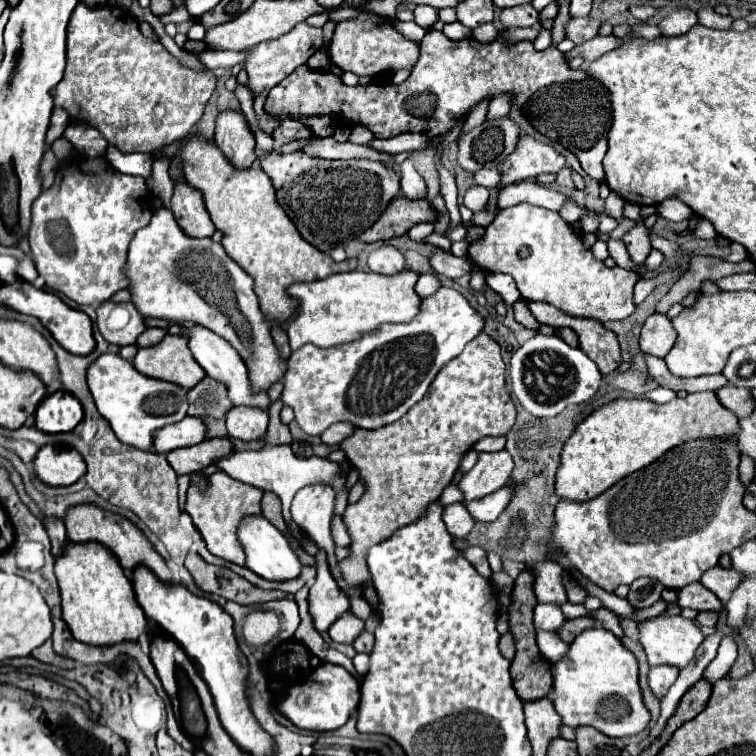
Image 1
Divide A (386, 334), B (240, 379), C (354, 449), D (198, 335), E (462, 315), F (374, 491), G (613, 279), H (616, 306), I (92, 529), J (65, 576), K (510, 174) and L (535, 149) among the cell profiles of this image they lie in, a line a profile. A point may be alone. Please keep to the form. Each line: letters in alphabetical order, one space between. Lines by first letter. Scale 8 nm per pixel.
A E
B D
C F
G H
I
J
K L

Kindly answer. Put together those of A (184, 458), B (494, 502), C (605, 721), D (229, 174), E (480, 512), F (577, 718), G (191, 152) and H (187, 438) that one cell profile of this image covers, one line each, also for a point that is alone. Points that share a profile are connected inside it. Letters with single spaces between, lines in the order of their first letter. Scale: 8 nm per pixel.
A
B E
C F
D G
H

